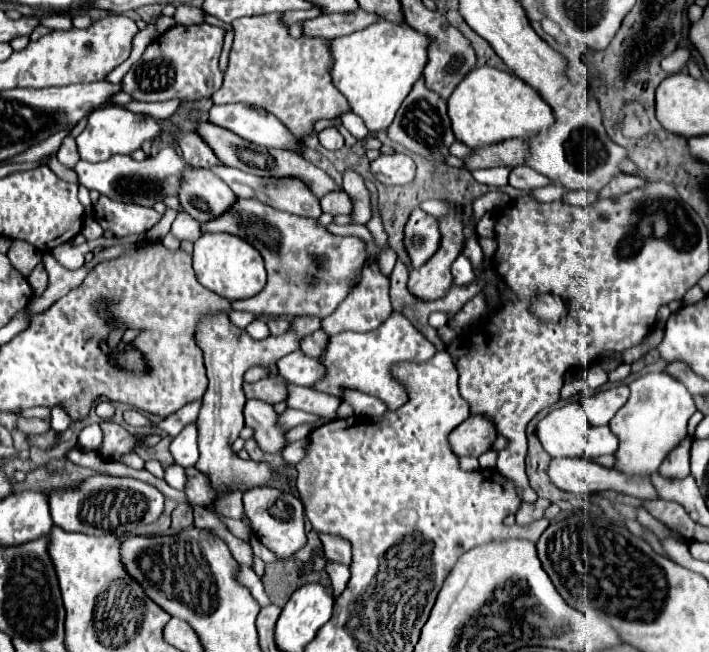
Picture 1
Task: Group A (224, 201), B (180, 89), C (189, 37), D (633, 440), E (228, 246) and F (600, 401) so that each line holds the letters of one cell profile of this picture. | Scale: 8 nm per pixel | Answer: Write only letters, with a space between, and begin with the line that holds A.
A
B C
D
E
F

